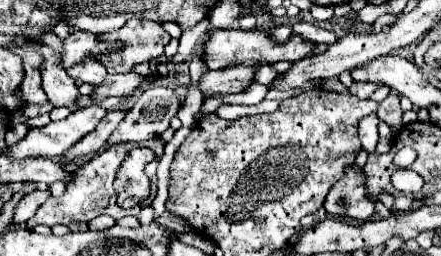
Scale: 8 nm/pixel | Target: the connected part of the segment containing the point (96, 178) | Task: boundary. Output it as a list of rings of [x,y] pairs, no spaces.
[[[121,143],[121,147],[109,147],[109,149],[101,151],[101,153],[97,153],[91,161],[87,161],[87,163],[83,165],[83,169],[77,171],[75,181],[73,181],[71,185],[67,185],[67,191],[65,191],[63,197],[59,197],[59,199],[57,199],[57,197],[49,197],[49,199],[37,209],[37,213],[27,221],[29,229],[33,229],[33,227],[37,227],[37,225],[49,225],[49,227],[53,227],[53,225],[57,225],[57,223],[69,225],[69,223],[73,223],[73,221],[85,221],[85,223],[89,223],[91,219],[95,219],[95,217],[99,217],[99,215],[111,215],[113,219],[121,219],[121,217],[125,217],[125,215],[137,215],[143,207],[151,205],[151,201],[153,201],[151,197],[149,197],[147,201],[139,203],[139,205],[133,207],[133,209],[121,209],[121,207],[117,205],[117,201],[115,201],[113,181],[115,181],[117,169],[119,169],[119,165],[123,163],[125,155],[127,155],[133,147],[137,147],[137,145],[135,145],[135,143]]]

